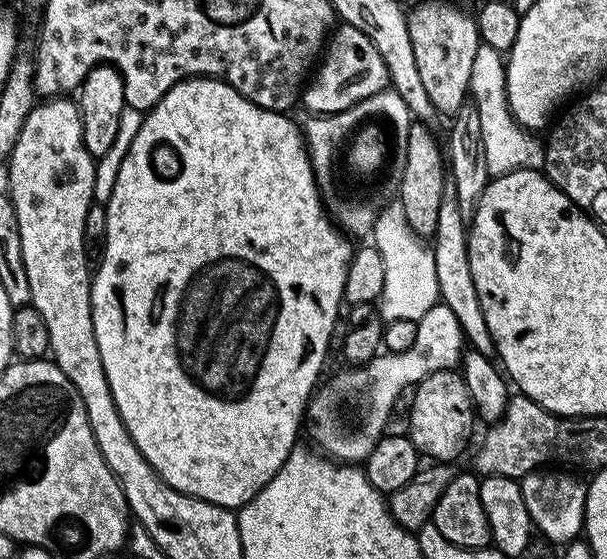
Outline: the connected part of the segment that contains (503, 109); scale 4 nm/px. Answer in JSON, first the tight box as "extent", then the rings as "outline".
{"extent":[469,44,545,178],"outline":[[[480,44],[475,52],[474,70],[471,71],[469,93],[472,104],[479,111],[479,131],[483,135],[483,152],[487,154],[487,171],[490,178],[501,177],[516,169],[537,169],[544,162],[545,146],[540,136],[524,129],[509,110],[506,58],[495,47]]]}

